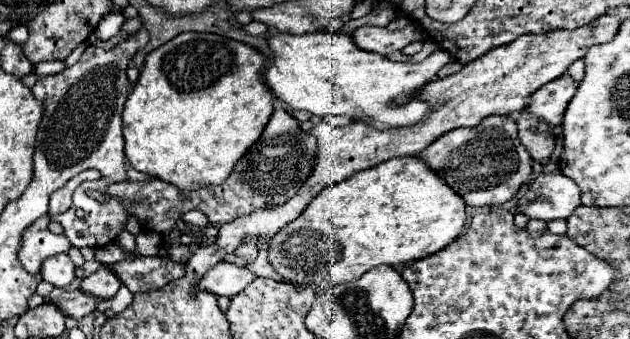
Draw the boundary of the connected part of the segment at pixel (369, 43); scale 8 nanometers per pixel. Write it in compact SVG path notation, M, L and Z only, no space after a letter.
M410 23L402 31L394 31L394 33L388 31L386 27L360 27L352 37L360 49L388 55L396 49L404 49L408 43L424 41L426 31L422 31L422 27L418 27L416 23Z

